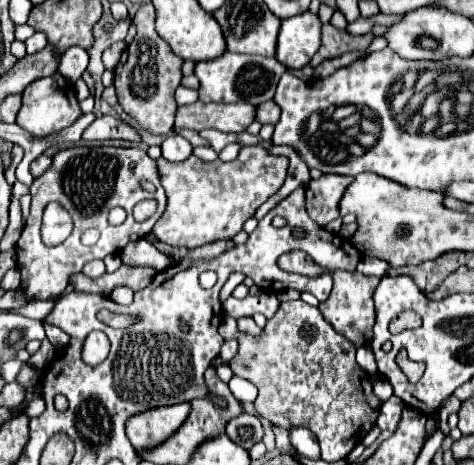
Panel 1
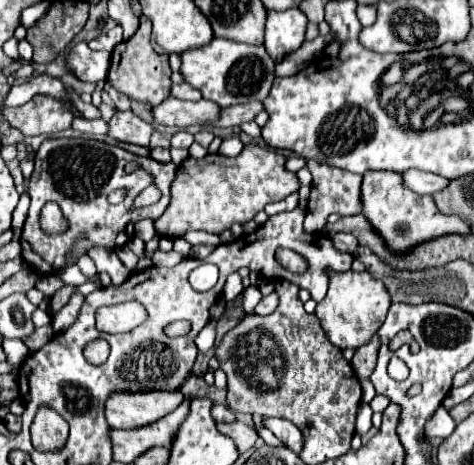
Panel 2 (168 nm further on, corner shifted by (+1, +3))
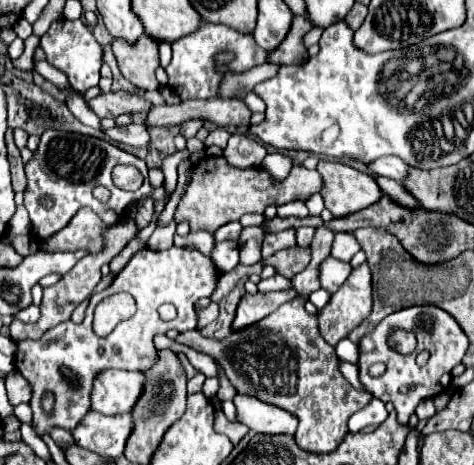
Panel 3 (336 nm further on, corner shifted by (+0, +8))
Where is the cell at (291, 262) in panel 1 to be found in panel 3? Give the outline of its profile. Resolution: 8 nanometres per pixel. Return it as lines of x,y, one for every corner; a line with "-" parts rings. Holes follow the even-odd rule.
367,264
351,270
345,284
331,296
331,302
319,316
323,340
335,346
351,328
357,328
371,312
371,272

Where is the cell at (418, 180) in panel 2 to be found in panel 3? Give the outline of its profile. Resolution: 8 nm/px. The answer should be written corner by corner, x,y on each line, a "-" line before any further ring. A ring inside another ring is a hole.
383,156
379,160
373,160
367,164
369,170
377,176
385,176
391,180
403,180
403,176
407,174
407,164
403,164
403,160
399,160
397,156

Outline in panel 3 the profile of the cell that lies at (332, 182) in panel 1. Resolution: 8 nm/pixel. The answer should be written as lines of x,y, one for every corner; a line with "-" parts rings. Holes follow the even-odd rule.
319,160
317,170
325,180
321,196
325,200
325,208
333,214
333,218
343,218
359,212
383,196
373,176
359,172
347,164

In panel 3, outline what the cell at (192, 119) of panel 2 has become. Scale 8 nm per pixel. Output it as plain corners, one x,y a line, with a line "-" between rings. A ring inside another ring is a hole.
107,92
101,94
93,100
87,100
89,110
93,110
99,118
113,118
119,114
127,112
147,112
151,110
151,104
143,100
137,94
127,94
127,92

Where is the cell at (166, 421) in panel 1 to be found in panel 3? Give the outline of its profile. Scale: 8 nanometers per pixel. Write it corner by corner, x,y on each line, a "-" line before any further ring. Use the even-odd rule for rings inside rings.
101,370
93,380
91,410
113,416
131,412
139,390
143,388
143,374
129,370

